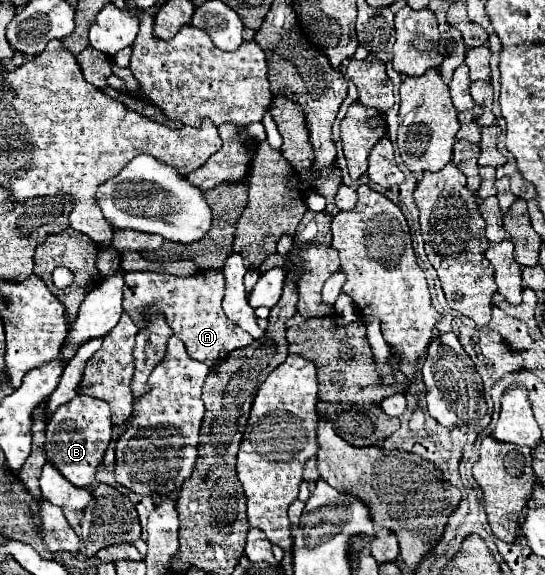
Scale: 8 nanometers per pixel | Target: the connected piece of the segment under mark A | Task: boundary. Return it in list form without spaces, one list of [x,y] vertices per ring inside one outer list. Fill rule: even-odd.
[[[222,270],[198,272],[190,278],[178,278],[158,272],[126,272],[124,274],[124,310],[134,318],[136,326],[142,328],[144,320],[156,312],[166,316],[166,322],[174,334],[186,344],[192,358],[198,358],[214,370],[232,350],[248,346],[254,338],[242,330],[236,322],[228,320],[222,310],[224,296],[224,274]]]

